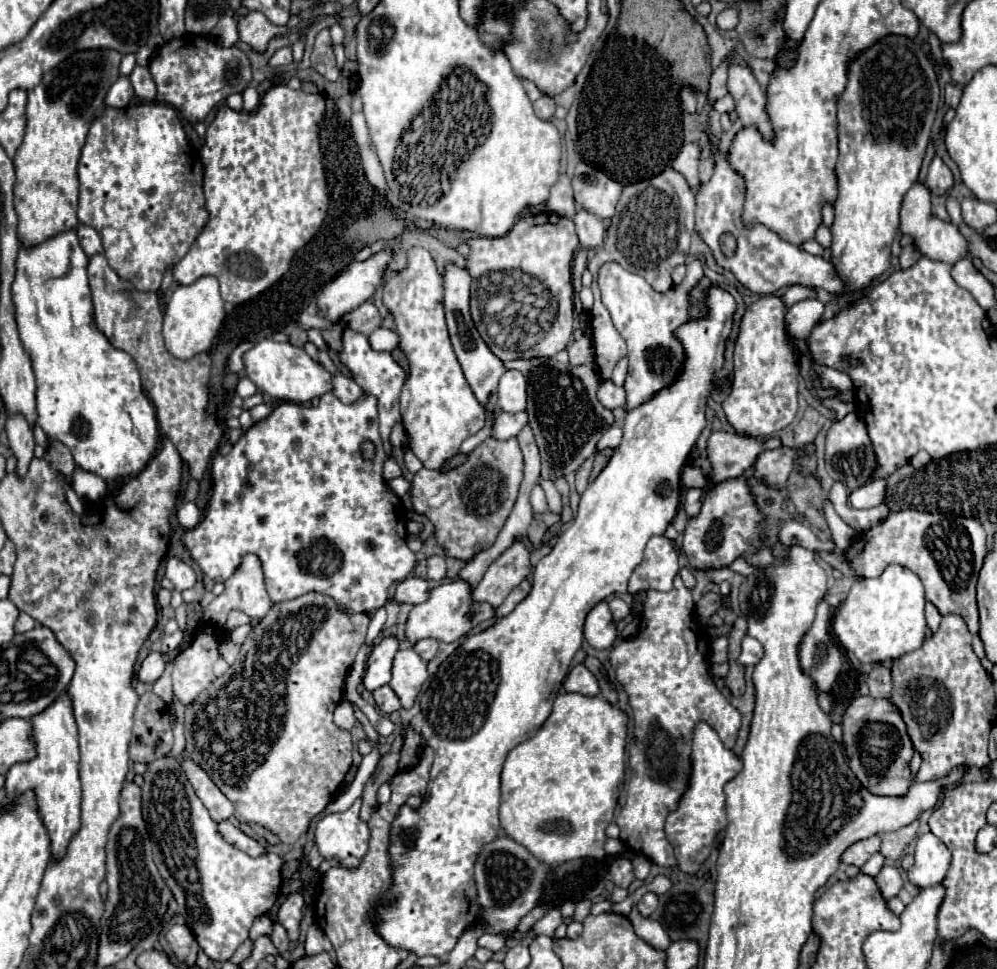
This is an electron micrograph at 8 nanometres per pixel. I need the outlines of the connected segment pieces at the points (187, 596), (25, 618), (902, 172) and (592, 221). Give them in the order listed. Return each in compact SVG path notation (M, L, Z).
M197 583L193 589L187 589L187 591L183 591L183 593L181 593L181 597L183 597L183 601L185 601L185 603L201 601L201 599L203 599L203 595L205 595L205 587L203 587L203 583Z
M19 613L19 619L15 623L15 633L25 633L29 629L33 629L37 625L37 621L33 617L29 617L27 613Z
M887 35L883 39L879 39L877 43L873 43L871 47L867 47L865 51L861 51L857 55L855 61L849 63L847 67L847 87L845 91L841 93L841 97L837 97L837 137L839 137L839 157L837 157L837 165L835 165L835 175L837 175L837 199L833 201L833 211L835 211L835 219L833 219L833 225L831 225L831 259L829 263L833 265L835 273L839 275L839 279L843 281L845 285L845 291L839 293L839 295L845 295L845 293L861 293L863 289L869 289L871 283L883 275L887 269L889 269L889 263L891 263L891 245L893 245L893 239L895 239L895 233L899 229L899 211L901 211L901 203L903 203L903 197L907 195L907 191L917 183L917 177L919 177L919 169L921 169L921 163L923 163L923 157L925 157L925 151L927 151L927 145L929 145L929 139L931 139L931 129L933 129L933 123L935 123L935 117L937 117L937 107L939 107L939 99L941 99L941 91L939 91L939 83L937 83L937 77L933 73L933 67L929 63L929 59L925 57L925 53L919 49L919 47L909 47L907 45L909 41L903 39L903 37L895 37L895 35Z
M581 209L581 211L577 211L573 221L575 221L575 229L577 229L577 237L579 237L581 247L595 249L595 247L603 245L605 223L597 221L597 217L593 217L593 213L585 213Z

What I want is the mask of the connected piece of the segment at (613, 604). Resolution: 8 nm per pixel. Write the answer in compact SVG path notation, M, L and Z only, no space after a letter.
M613 597L613 599L609 601L609 609L611 609L615 621L621 621L623 617L629 615L629 605L627 605L623 599L619 599L619 597Z

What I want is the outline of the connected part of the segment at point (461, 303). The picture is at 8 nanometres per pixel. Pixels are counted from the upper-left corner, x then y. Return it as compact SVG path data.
M449 265L445 275L445 315L447 315L447 327L449 327L449 337L451 337L451 345L453 351L461 363L461 369L465 373L465 379L469 383L469 387L473 389L477 401L485 407L489 401L489 395L497 389L497 383L501 379L501 375L507 371L505 365L501 363L501 359L497 359L489 347L485 345L485 341L481 339L481 335L477 333L473 319L469 315L469 287L471 287L471 277L465 269L461 267L453 267Z

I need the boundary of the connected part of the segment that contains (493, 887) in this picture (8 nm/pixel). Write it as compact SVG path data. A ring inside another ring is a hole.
M497 837L491 843L485 843L479 851L473 877L477 885L477 903L483 909L479 923L487 933L509 937L519 921L537 905L547 879L547 867L541 865L523 845L517 845L509 837Z

